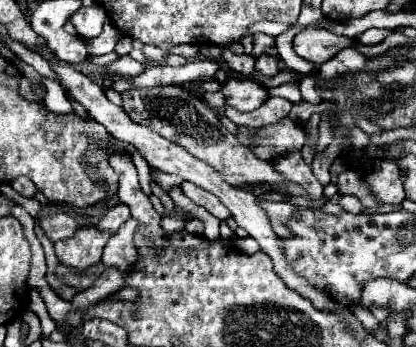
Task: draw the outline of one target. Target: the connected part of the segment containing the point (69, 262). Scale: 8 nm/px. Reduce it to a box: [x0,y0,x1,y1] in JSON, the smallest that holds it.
[54,226,112,270]

